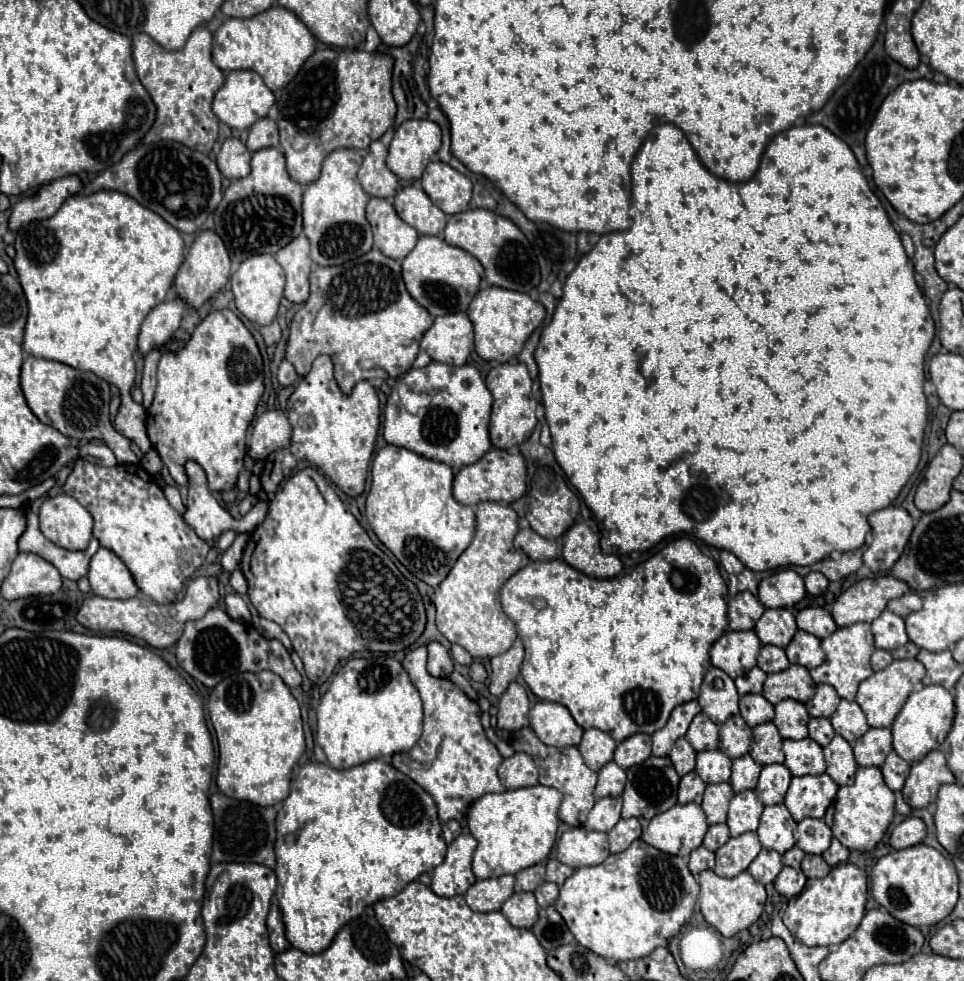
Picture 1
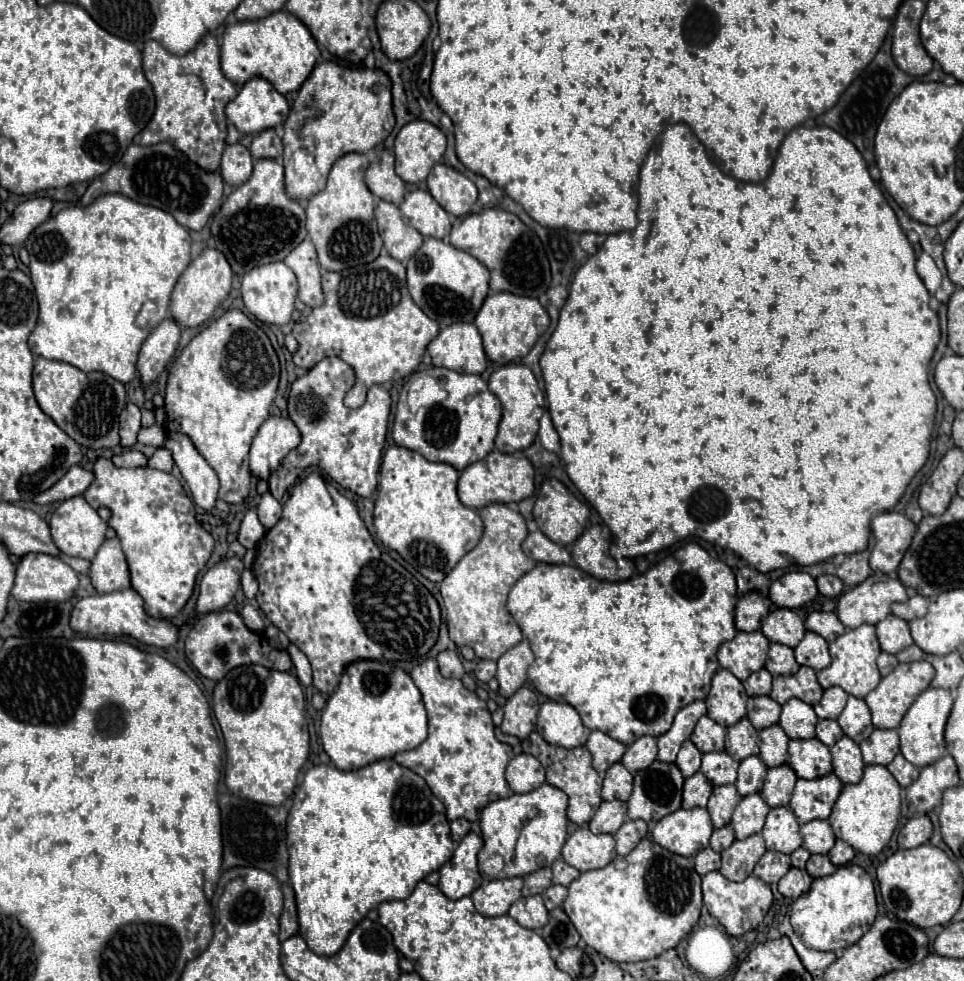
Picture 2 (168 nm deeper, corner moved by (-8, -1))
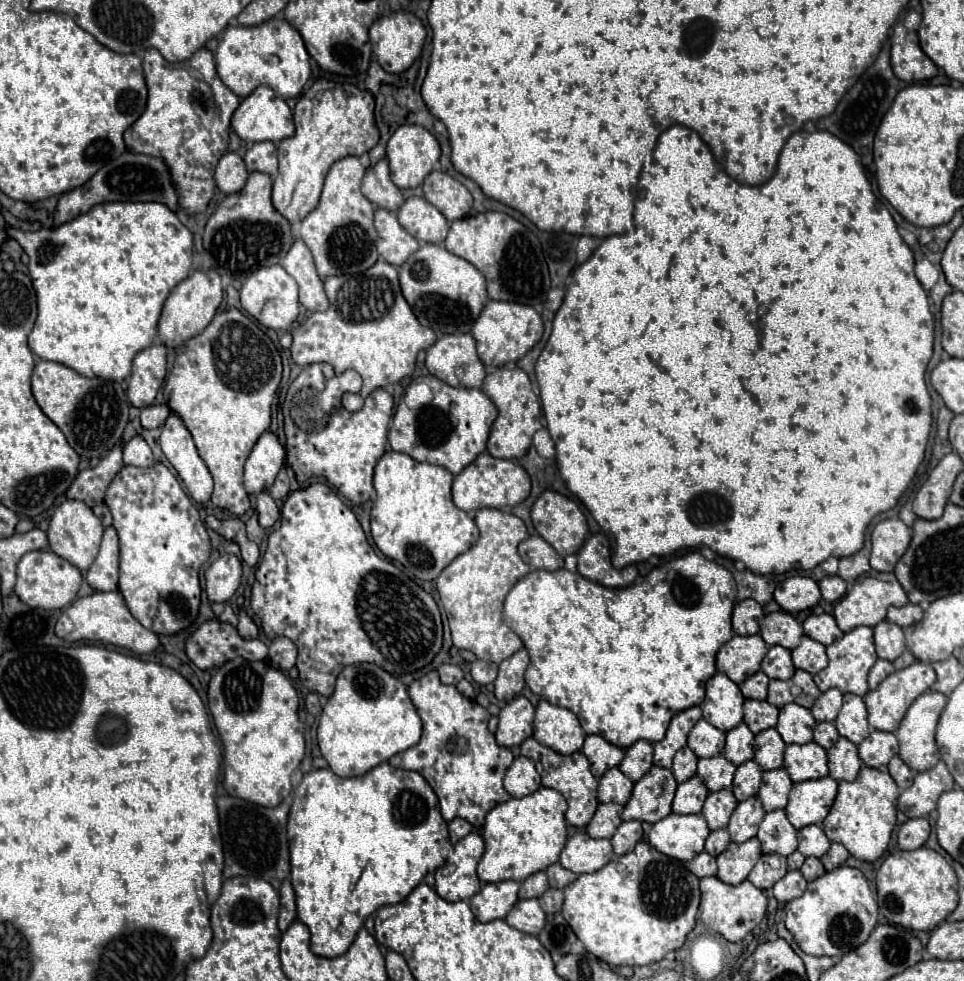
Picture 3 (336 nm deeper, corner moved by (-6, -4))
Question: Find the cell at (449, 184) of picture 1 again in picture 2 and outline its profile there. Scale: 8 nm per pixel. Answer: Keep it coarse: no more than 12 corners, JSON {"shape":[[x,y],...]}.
{"shape":[[447,164],[427,176],[431,196],[453,216],[477,202],[477,186]]}

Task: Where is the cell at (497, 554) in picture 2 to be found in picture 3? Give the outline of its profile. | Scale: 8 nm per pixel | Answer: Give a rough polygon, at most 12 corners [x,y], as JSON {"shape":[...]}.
{"shape":[[479,509],[479,541],[441,571],[453,645],[501,663],[523,647],[503,621],[529,573],[517,515]]}

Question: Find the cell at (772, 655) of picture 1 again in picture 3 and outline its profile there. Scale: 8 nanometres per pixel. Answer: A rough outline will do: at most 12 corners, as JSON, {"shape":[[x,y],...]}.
{"shape":[[769,647],[761,671],[769,679],[791,679],[791,651]]}

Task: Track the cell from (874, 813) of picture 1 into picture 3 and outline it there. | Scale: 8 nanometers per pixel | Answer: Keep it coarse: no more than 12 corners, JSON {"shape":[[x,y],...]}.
{"shape":[[863,767],[821,827],[853,857],[885,853],[899,789]]}

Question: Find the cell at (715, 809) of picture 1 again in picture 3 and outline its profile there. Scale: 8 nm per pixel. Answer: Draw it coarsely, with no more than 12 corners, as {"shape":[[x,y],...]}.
{"shape":[[731,789],[709,793],[703,817],[711,831],[723,829],[737,807]]}

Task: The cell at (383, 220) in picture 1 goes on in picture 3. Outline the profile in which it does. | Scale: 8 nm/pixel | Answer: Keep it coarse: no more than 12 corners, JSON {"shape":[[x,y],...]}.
{"shape":[[375,207],[379,255],[399,267],[419,243],[393,211]]}

